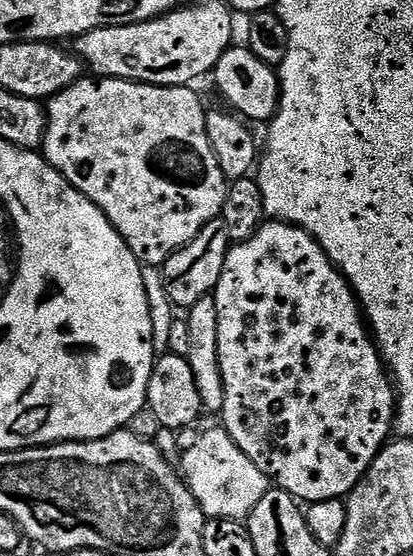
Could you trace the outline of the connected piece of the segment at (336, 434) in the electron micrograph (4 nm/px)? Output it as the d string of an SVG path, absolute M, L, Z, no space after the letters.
M270 220L259 226L247 242L231 245L226 255L226 267L212 291L212 297L218 313L218 355L226 393L224 408L220 412L220 418L226 421L223 422L224 429L246 453L248 460L263 470L277 489L287 490L299 503L309 504L329 498L345 499L354 485L366 475L366 469L374 463L374 457L382 451L396 426L396 386L364 321L364 311L354 287L330 261L313 234L289 222Z

